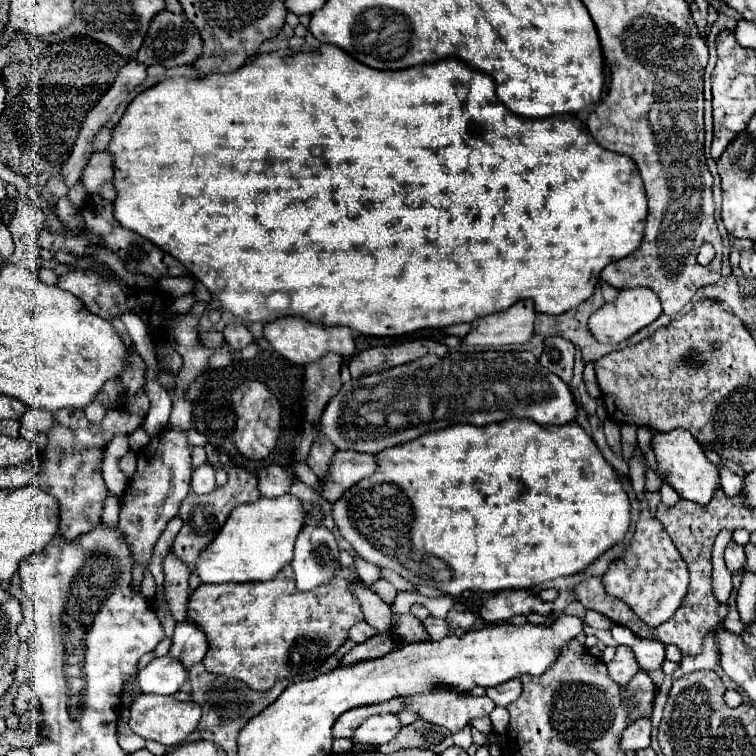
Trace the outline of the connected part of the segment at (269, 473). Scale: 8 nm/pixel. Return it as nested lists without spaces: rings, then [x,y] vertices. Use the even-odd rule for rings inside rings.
[[[270,465],[270,467],[262,469],[258,479],[260,479],[260,495],[266,495],[266,497],[284,495],[284,493],[288,493],[290,485],[294,483],[294,477],[288,473],[288,469],[284,469],[280,465]]]

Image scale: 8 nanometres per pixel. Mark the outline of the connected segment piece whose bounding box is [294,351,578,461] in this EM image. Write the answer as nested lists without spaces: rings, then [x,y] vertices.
[[[450,351],[446,355],[446,375],[444,357],[424,355],[412,363],[398,365],[388,371],[366,375],[360,377],[358,381],[346,383],[324,409],[320,423],[318,425],[306,423],[302,433],[298,433],[294,453],[298,461],[304,461],[318,435],[328,437],[340,451],[352,449],[358,453],[378,453],[386,447],[406,443],[410,439],[416,439],[418,435],[446,429],[456,423],[488,425],[510,417],[526,417],[542,425],[566,425],[572,423],[576,415],[578,407],[574,403],[570,387],[558,375],[544,369],[530,351],[474,351],[474,353]]]

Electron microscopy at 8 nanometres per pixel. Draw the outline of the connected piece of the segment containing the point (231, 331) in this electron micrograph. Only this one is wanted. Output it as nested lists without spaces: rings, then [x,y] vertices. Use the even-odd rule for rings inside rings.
[[[228,323],[224,329],[224,339],[232,349],[244,349],[254,341],[252,333],[246,329],[244,323]]]

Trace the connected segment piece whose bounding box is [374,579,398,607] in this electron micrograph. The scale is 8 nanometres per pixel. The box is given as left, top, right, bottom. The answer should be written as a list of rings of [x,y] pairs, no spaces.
[[[380,579],[380,581],[376,581],[374,583],[374,587],[378,589],[378,595],[380,595],[380,599],[386,603],[386,605],[390,605],[392,607],[392,603],[394,603],[394,599],[396,599],[396,593],[398,593],[398,589],[390,583],[390,581],[386,581],[386,579]]]

